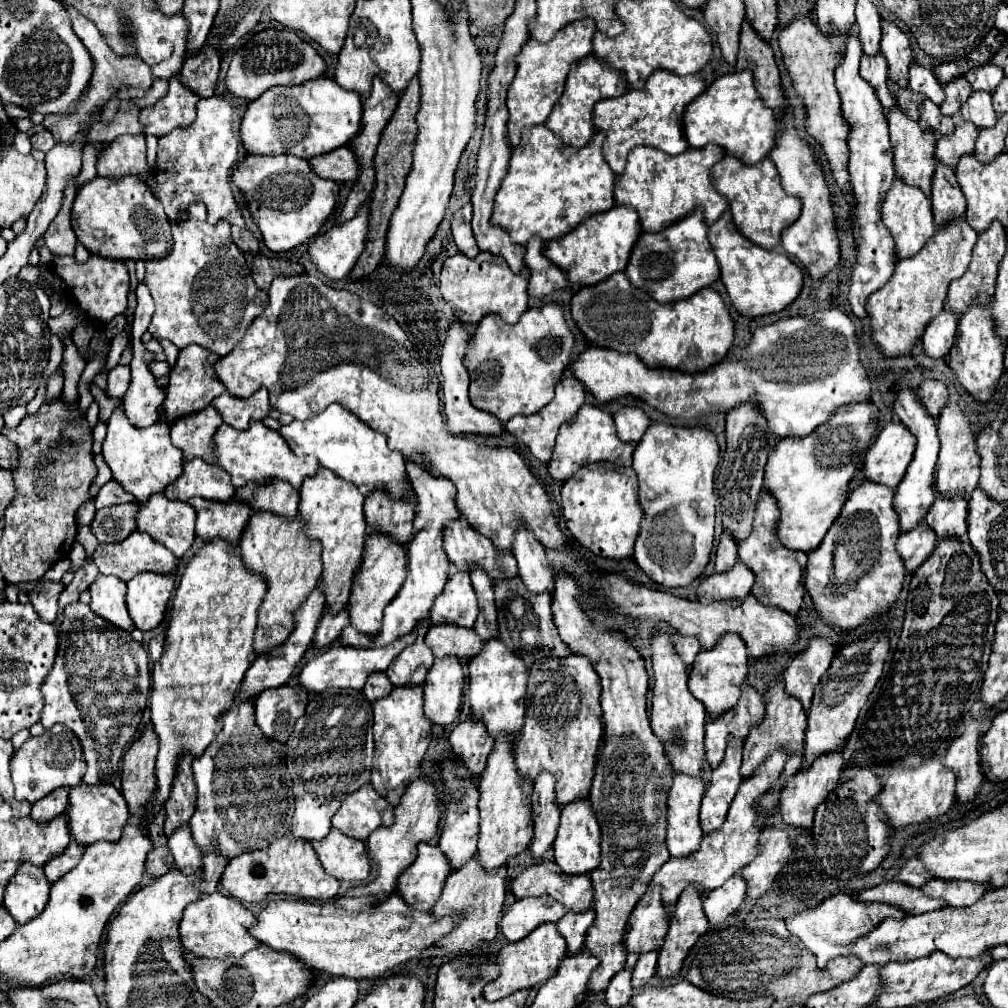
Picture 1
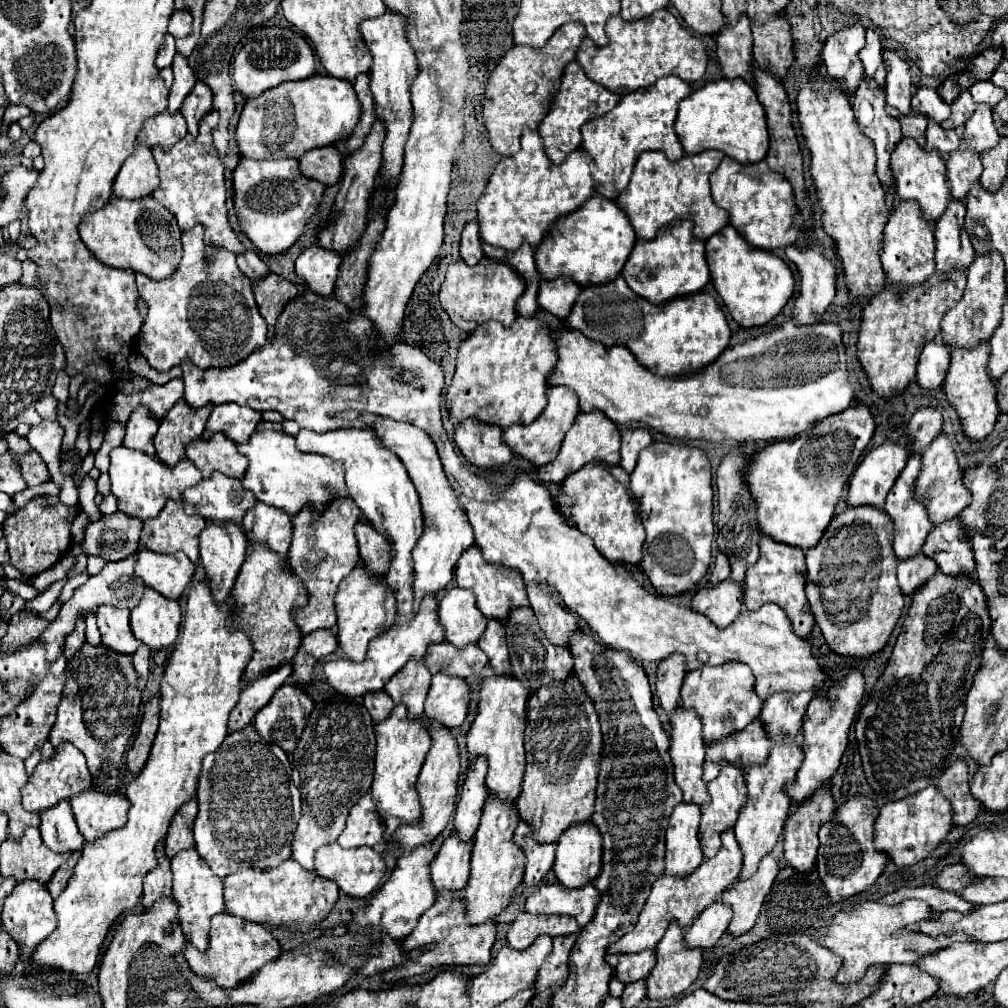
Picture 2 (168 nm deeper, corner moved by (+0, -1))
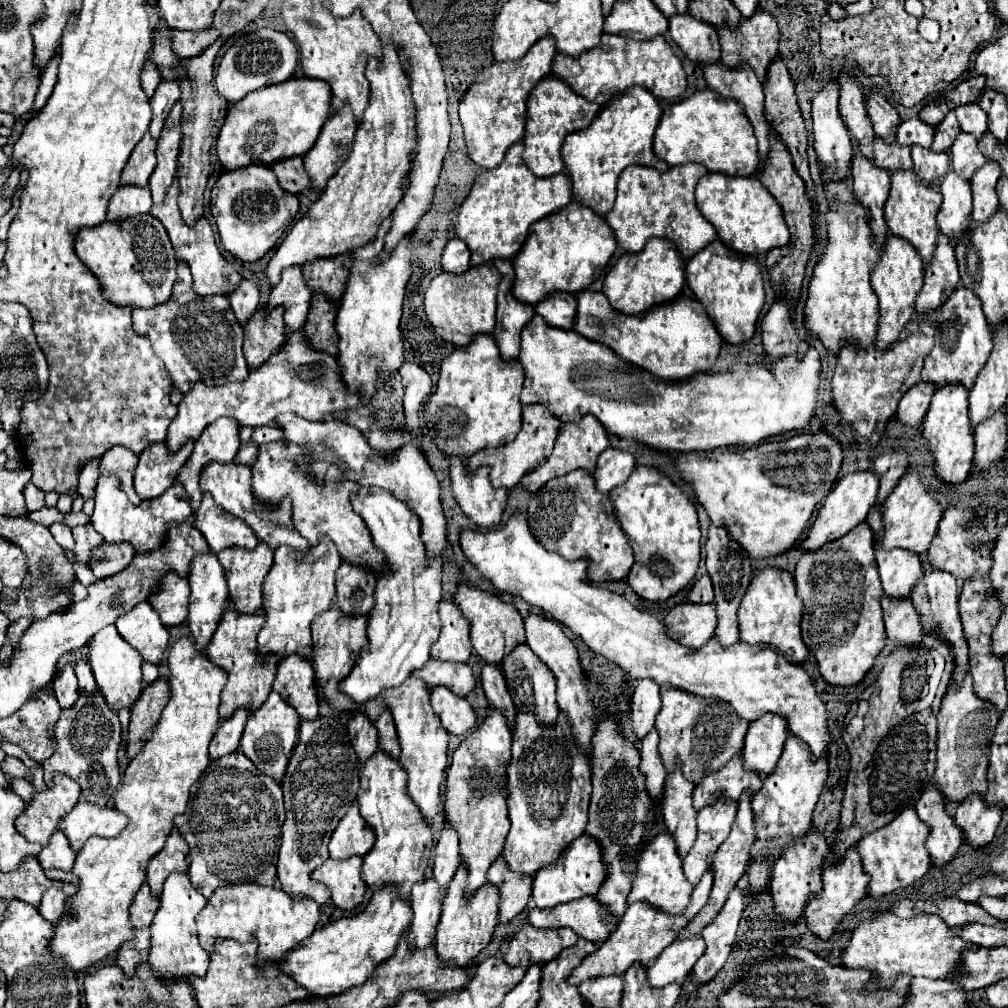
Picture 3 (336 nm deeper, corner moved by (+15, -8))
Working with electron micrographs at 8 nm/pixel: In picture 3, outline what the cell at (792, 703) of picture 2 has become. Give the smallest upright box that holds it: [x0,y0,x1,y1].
[742,716,788,776]

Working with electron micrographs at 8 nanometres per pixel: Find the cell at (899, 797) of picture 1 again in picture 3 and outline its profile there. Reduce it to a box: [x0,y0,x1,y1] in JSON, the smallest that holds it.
[856,808,930,898]

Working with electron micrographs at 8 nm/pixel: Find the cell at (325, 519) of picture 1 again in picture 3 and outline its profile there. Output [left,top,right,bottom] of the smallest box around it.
[258,536,342,660]

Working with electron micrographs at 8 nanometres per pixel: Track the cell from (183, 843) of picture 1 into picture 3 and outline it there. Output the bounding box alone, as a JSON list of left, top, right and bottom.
[148,872,210,982]

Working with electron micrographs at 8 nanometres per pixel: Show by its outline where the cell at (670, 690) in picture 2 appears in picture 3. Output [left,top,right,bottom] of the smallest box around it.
[632,680,660,748]

